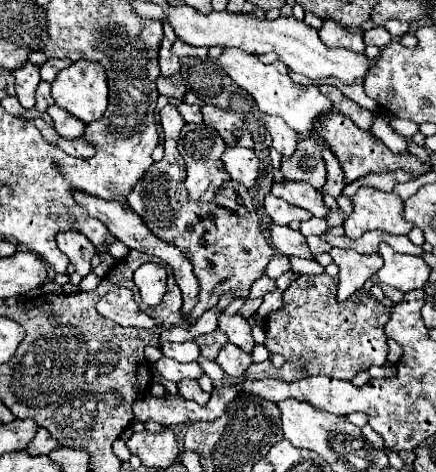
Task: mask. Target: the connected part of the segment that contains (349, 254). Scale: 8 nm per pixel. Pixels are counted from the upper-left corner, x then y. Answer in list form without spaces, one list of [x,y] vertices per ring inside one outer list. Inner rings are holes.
[[[330,249],[334,263],[340,267],[338,273],[338,301],[346,301],[354,291],[358,291],[380,267],[380,255],[362,255],[352,249]]]

